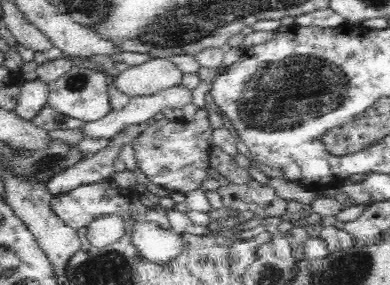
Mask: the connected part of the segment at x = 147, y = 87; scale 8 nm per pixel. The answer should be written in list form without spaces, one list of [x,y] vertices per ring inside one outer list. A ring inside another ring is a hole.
[[[150,58],[114,77],[114,86],[130,97],[149,97],[182,84],[182,70],[168,58]]]

